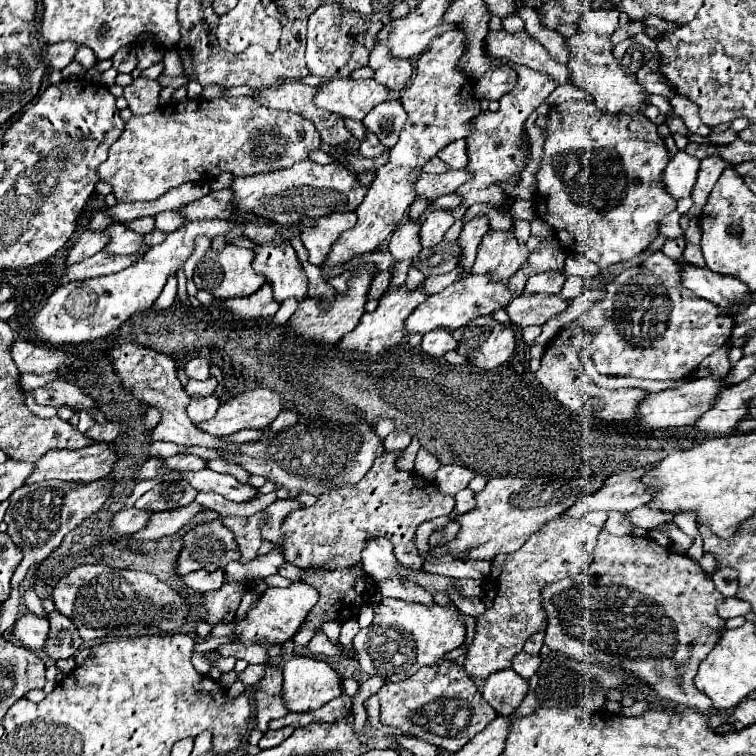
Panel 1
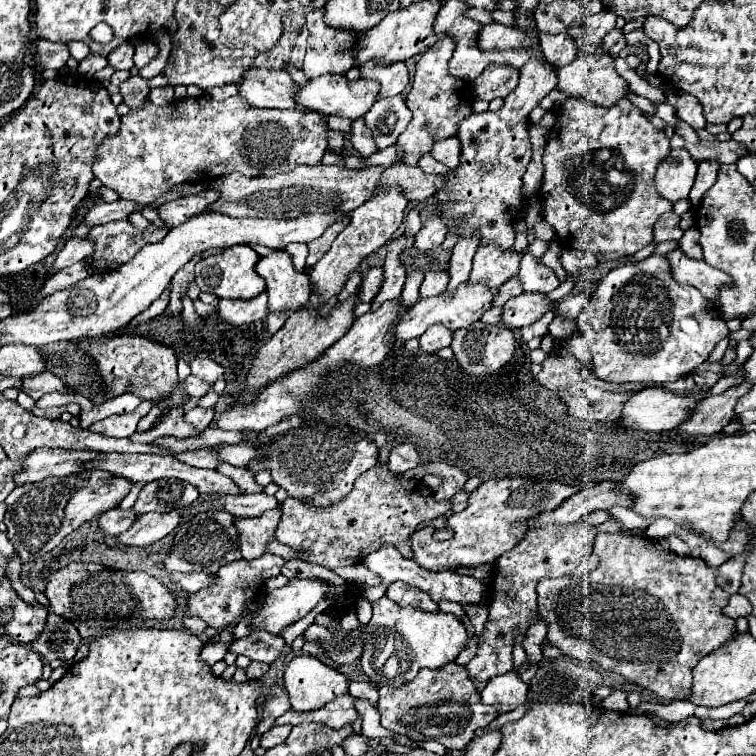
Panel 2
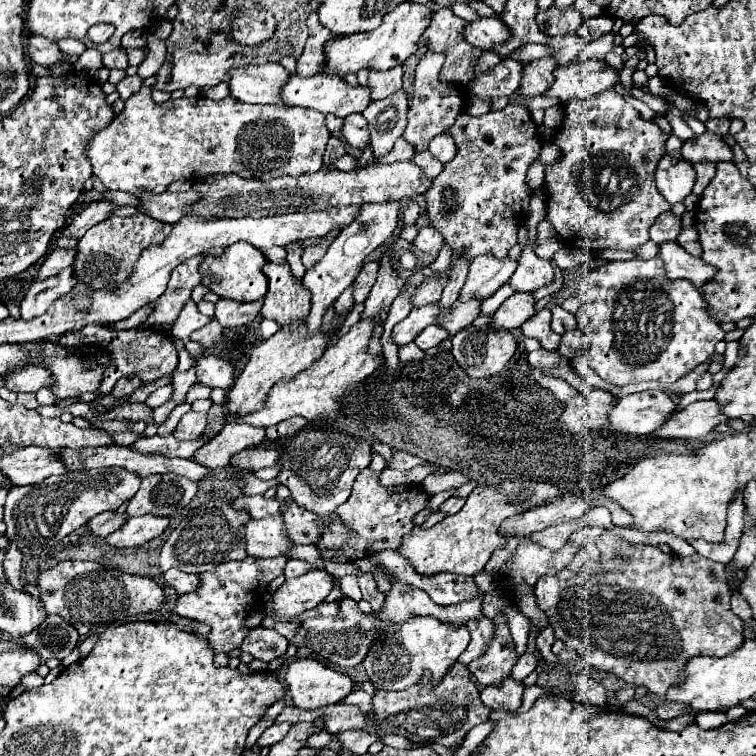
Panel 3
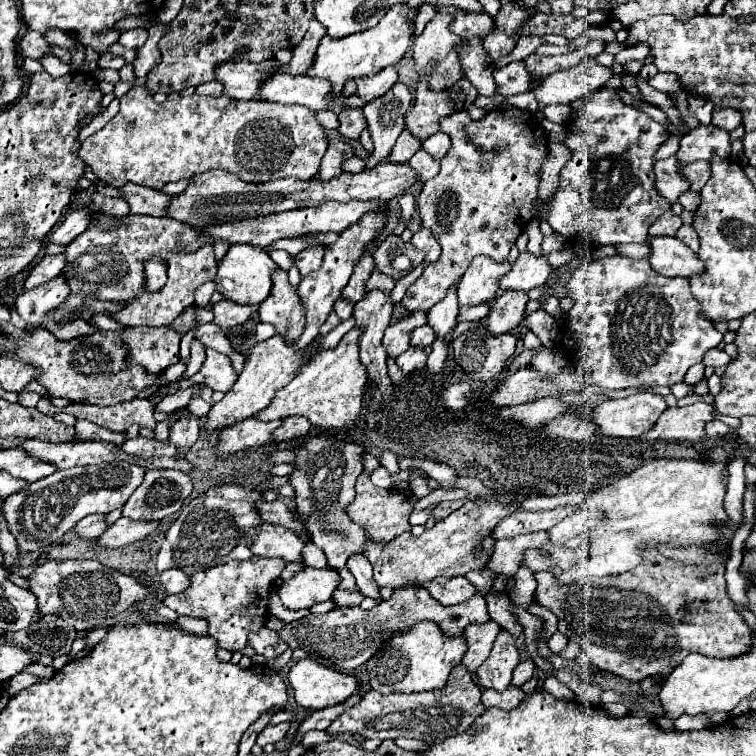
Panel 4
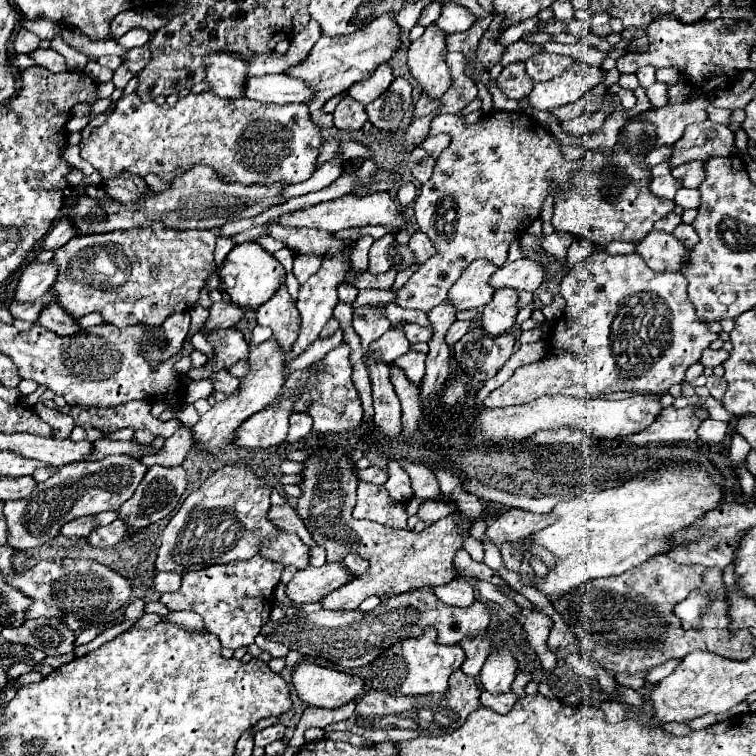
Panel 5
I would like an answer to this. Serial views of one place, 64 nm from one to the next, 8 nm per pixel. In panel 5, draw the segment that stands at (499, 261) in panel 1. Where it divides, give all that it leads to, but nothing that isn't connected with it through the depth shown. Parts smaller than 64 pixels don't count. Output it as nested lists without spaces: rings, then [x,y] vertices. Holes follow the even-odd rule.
[[[474,260],[448,290],[446,302],[450,302],[456,310],[484,308],[494,294],[494,288],[488,286],[488,278],[494,270],[498,270],[494,264],[486,260]]]

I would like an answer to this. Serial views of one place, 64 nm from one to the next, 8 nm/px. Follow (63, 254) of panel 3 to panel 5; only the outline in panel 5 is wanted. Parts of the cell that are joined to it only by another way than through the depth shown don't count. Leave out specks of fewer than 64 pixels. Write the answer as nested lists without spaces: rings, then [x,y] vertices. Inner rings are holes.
[[[52,262],[46,264],[28,264],[18,280],[14,290],[14,302],[34,302],[42,298],[56,278],[56,266]]]

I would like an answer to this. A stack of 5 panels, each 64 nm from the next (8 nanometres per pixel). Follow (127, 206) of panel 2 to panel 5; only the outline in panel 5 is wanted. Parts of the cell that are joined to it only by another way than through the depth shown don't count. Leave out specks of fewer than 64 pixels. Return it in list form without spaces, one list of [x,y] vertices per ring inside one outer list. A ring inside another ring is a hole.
[[[62,216],[60,222],[56,222],[56,226],[48,232],[48,236],[44,236],[42,250],[58,250],[60,246],[64,246],[74,236],[76,236],[76,230],[72,228],[68,216]]]

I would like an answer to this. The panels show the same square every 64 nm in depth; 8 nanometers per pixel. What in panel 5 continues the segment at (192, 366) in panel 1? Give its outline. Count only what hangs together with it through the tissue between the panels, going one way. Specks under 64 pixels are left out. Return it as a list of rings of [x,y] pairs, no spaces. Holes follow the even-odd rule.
[[[196,332],[196,334],[190,338],[190,344],[192,344],[196,350],[202,350],[206,356],[212,354],[212,346],[206,342],[206,334],[204,334],[204,332]],[[220,370],[218,374],[212,376],[214,380],[214,390],[216,392],[222,392],[222,394],[238,394],[238,386],[240,386],[240,380],[230,376],[226,370]]]

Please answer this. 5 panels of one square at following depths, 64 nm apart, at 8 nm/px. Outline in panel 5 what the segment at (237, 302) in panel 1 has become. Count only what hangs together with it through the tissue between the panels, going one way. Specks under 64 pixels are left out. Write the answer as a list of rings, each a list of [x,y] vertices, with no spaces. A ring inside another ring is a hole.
[[[218,302],[210,306],[210,316],[204,322],[204,330],[212,332],[212,330],[224,330],[234,326],[238,320],[242,318],[242,308],[232,304],[232,302]]]

